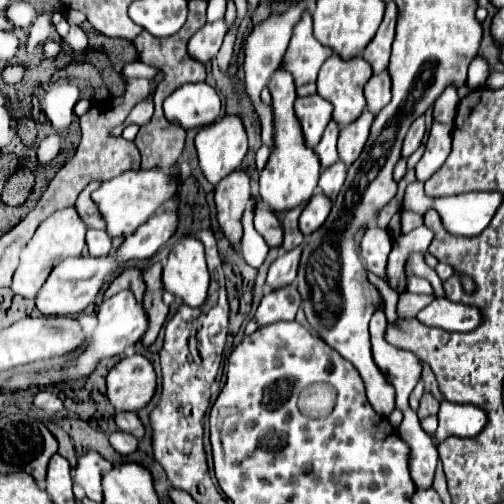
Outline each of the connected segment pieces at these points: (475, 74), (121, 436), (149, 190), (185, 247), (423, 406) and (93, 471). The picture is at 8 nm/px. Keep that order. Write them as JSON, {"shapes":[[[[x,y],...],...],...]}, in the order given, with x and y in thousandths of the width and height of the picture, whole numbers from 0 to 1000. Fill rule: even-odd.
{"shapes":[[[[944,111],[929,133],[927,171],[935,179],[952,175],[962,169],[970,151],[968,119],[960,111]]],[[[222,857],[218,861],[218,881],[230,897],[238,897],[242,905],[258,905],[274,893],[274,873],[258,861],[246,861],[246,857]]],[[[258,337],[214,361],[202,361],[202,369],[183,385],[183,397],[190,401],[194,421],[210,440],[210,460],[218,472],[258,468],[278,444],[286,444],[302,425],[310,425],[333,393],[349,385],[349,369],[353,365],[341,353],[333,353],[325,337]]],[[[369,472],[365,484],[349,488],[321,544],[329,575],[353,587],[365,603],[389,611],[405,603],[417,563],[417,544],[405,516],[405,488],[389,472]]],[[[845,778],[833,794],[833,810],[829,810],[829,829],[841,829],[849,821],[869,821],[869,810],[873,810],[873,798],[853,782]]],[[[171,897],[167,905],[155,909],[155,925],[151,925],[151,960],[159,960],[171,976],[171,984],[187,996],[202,996],[202,944],[206,937],[214,937],[214,929],[222,933],[222,921],[202,909],[194,897]]]]}

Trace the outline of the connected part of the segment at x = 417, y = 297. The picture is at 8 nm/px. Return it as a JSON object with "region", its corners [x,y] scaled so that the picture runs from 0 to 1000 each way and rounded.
{"region":[[[794,583],[790,599],[790,623],[798,627],[821,627],[829,623],[841,607],[849,607],[861,595],[861,583]]]}

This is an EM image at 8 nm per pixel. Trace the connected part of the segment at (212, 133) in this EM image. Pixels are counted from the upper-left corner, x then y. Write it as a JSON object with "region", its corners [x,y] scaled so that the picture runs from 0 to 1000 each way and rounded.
{"region":[[[440,230],[389,266],[389,298],[397,333],[417,365],[433,365],[456,341],[476,337],[492,282],[480,238],[472,230]]]}

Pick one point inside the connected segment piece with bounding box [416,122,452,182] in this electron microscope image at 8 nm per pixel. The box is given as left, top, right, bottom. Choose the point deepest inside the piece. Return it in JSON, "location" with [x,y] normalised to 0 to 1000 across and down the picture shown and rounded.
{"location":[869,290]}

